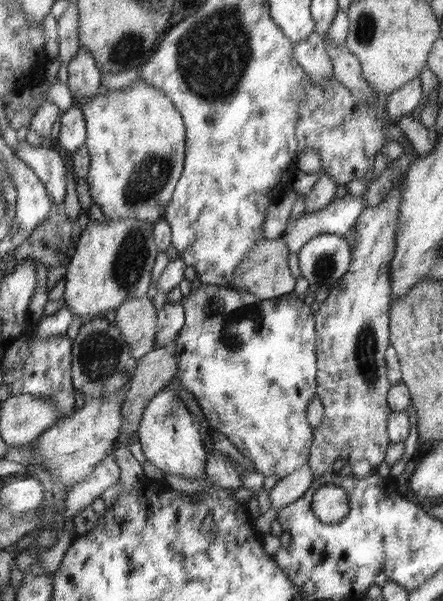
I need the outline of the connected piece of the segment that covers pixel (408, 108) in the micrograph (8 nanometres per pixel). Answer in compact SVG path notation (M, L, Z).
M415 78L386 96L388 114L397 122L400 118L412 114L424 102L424 98L422 80Z

